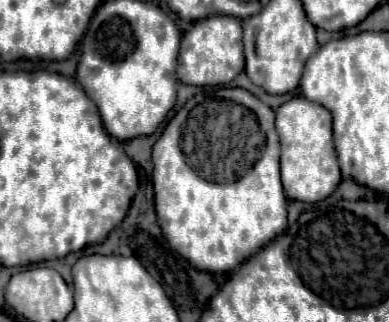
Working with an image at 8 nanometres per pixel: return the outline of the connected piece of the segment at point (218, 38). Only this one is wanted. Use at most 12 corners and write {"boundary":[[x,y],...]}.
{"boundary":[[210,16],[184,34],[176,76],[192,86],[244,70],[242,26]]}

